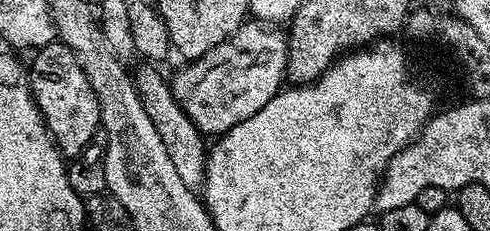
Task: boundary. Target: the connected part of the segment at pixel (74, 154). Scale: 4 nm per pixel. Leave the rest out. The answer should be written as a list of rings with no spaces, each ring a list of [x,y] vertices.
[[[60,40],[48,42],[40,47],[37,59],[33,62],[33,70],[28,71],[29,86],[33,89],[33,99],[49,135],[57,144],[58,150],[66,159],[80,158],[81,154],[98,137],[101,130],[101,113],[99,100],[95,96],[95,88],[91,88],[91,80],[87,76],[76,56]]]

